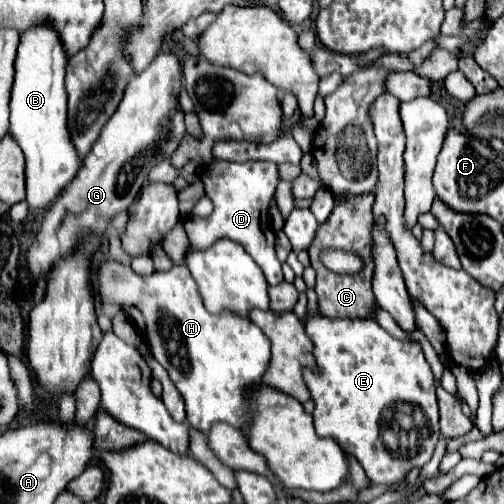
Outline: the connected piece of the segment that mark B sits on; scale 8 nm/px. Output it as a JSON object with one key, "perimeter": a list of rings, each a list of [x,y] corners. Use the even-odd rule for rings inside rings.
{"perimeter":[[[40,26],[28,30],[20,40],[10,100],[10,134],[26,156],[26,202],[30,218],[36,220],[46,212],[46,206],[72,182],[80,168],[80,156],[70,140],[70,130],[66,124],[66,56],[58,34],[48,26]]]}

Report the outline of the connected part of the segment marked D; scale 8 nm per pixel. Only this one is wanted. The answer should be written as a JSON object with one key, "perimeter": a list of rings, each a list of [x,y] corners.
{"perimeter":[[[250,160],[244,164],[238,162],[218,162],[212,166],[206,166],[202,170],[202,184],[206,190],[206,196],[214,204],[214,212],[208,218],[200,216],[190,216],[184,222],[188,240],[192,248],[204,250],[212,246],[218,238],[230,238],[238,244],[244,246],[244,250],[254,258],[254,262],[262,268],[268,284],[276,286],[280,284],[282,278],[282,264],[276,258],[274,252],[274,232],[270,228],[268,220],[268,208],[270,200],[274,198],[278,182],[278,168],[274,162],[260,162],[260,160]]]}

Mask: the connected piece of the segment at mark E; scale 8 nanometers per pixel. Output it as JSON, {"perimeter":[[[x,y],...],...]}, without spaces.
{"perimeter":[[[308,288],[306,296],[308,296],[308,306],[306,306],[308,318],[304,322],[304,328],[314,344],[312,356],[316,360],[316,372],[312,368],[304,368],[304,382],[316,404],[312,416],[314,416],[314,426],[318,436],[334,438],[344,452],[352,454],[362,464],[366,476],[374,484],[390,484],[402,478],[404,474],[408,474],[410,468],[424,466],[432,458],[440,432],[438,432],[438,400],[436,400],[434,376],[432,376],[430,364],[424,358],[420,344],[390,336],[384,328],[380,328],[370,318],[330,320],[318,312],[318,300],[314,290]]]}

